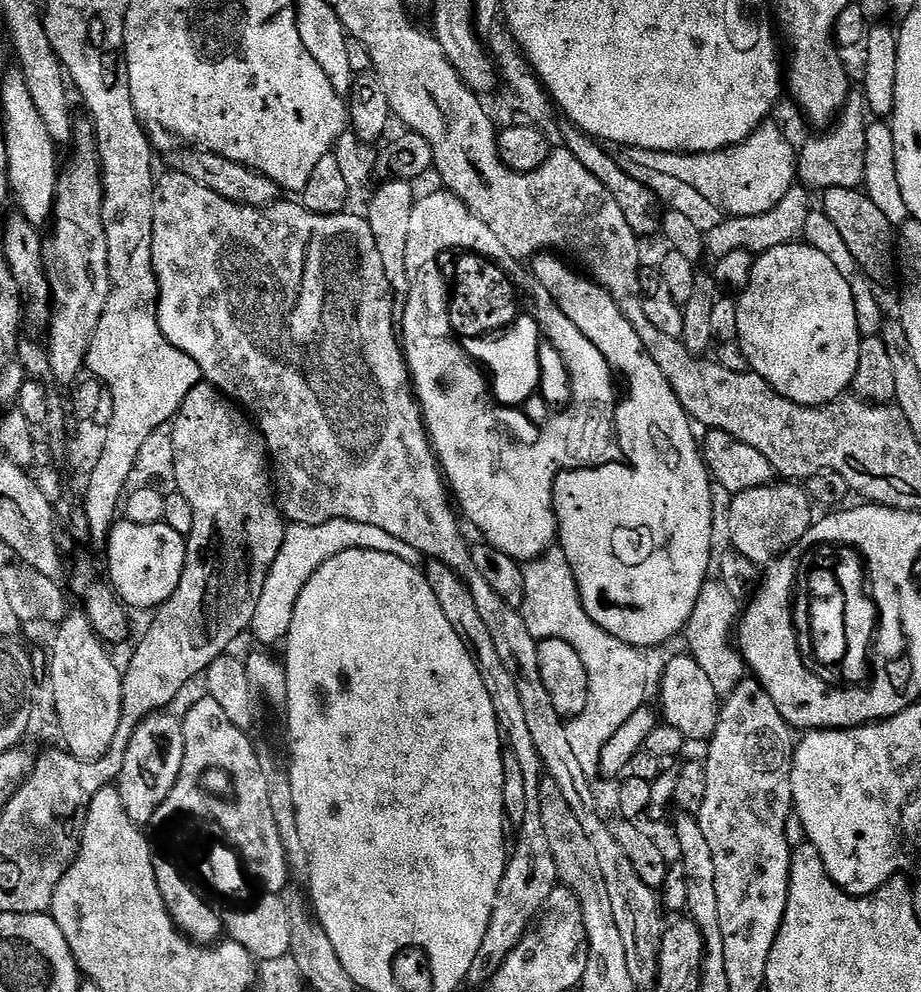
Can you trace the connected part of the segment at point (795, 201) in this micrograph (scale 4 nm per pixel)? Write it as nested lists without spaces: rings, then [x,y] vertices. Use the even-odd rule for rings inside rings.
[[[794,186],[774,206],[774,210],[768,210],[766,214],[756,214],[754,216],[733,216],[725,218],[720,226],[704,234],[705,253],[713,261],[726,258],[726,254],[734,254],[734,250],[746,250],[753,254],[763,254],[774,250],[778,246],[797,243],[803,237],[806,230],[806,220],[814,213],[812,206],[813,198],[807,188]]]

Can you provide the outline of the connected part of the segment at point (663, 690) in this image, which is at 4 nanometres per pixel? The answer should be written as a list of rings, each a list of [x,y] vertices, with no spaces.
[[[691,655],[676,656],[667,664],[660,686],[660,714],[663,721],[674,726],[687,741],[706,744],[711,740],[720,721],[721,703],[714,685]]]

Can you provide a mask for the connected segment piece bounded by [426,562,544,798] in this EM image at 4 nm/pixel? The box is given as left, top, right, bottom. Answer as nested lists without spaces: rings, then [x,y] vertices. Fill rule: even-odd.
[[[432,562],[427,566],[429,568],[426,568],[426,575],[434,590],[434,598],[438,598],[450,626],[454,626],[454,630],[462,637],[469,654],[474,658],[474,666],[478,666],[482,674],[482,683],[490,693],[490,702],[494,702],[494,714],[500,723],[503,739],[510,749],[510,755],[518,760],[518,766],[522,769],[526,796],[529,798],[531,795],[540,795],[541,782],[544,779],[543,764],[534,747],[534,738],[530,738],[526,714],[522,711],[522,697],[518,695],[518,682],[514,674],[506,670],[506,662],[502,662],[498,649],[494,647],[494,638],[490,638],[490,630],[486,630],[486,622],[482,622],[478,614],[478,606],[474,604],[474,594],[470,594],[468,583],[460,579],[460,575],[454,570],[450,570],[450,566],[439,562]]]

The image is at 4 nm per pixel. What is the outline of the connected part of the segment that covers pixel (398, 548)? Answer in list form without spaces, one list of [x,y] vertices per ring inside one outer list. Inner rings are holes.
[[[331,520],[321,524],[289,523],[284,529],[282,550],[278,550],[278,558],[274,558],[274,566],[270,566],[262,598],[254,610],[250,632],[251,635],[256,635],[257,645],[279,645],[287,637],[290,622],[294,622],[294,606],[306,582],[310,582],[313,574],[326,562],[330,562],[330,558],[346,550],[374,550],[382,554],[394,554],[394,558],[402,558],[402,562],[414,565],[419,565],[422,560],[420,552],[414,550],[414,546],[406,546],[402,538],[394,538],[394,534],[378,530],[378,526],[366,526],[366,522]]]

